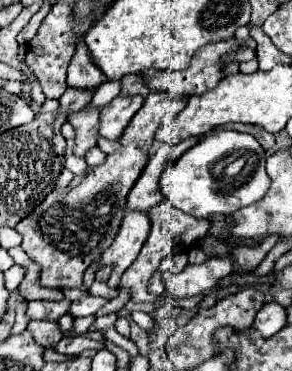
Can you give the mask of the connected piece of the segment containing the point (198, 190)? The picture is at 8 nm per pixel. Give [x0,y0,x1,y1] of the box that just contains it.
[159,131,271,219]

